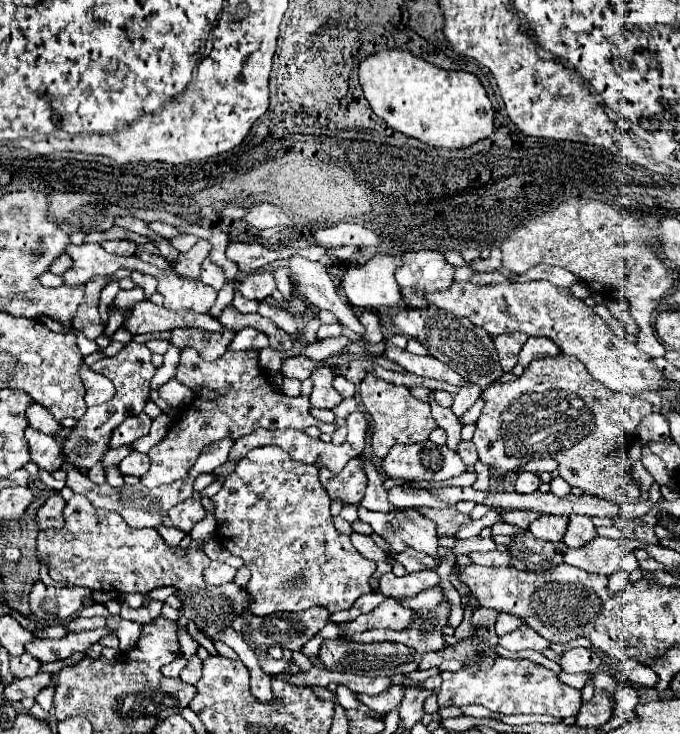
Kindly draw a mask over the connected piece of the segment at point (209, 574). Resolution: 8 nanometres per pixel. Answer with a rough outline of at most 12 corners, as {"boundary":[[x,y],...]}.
{"boundary":[[212,561],[204,571],[208,585],[232,581],[236,569]]}

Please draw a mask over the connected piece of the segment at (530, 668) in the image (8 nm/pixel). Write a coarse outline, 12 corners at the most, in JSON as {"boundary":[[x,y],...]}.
{"boundary":[[530,659],[444,671],[440,706],[576,715],[580,691]]}

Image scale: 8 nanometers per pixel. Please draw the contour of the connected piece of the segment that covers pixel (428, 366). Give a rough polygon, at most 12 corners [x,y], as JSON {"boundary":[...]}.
{"boundary":[[388,345],[384,355],[422,377],[464,387],[452,367],[430,355],[414,355]]}

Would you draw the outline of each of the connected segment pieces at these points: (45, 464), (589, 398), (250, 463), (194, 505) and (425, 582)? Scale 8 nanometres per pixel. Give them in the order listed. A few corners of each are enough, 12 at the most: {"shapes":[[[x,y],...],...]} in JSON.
{"shapes":[[[32,427],[26,429],[32,461],[46,471],[62,467],[62,447]],[[560,353],[482,391],[472,443],[506,477],[552,457],[638,503],[616,465],[652,411]],[[258,447],[212,497],[252,615],[350,609],[376,563],[318,469]],[[190,497],[168,511],[174,527],[190,533],[206,517],[200,501]],[[436,569],[380,579],[386,597],[416,597],[440,581]]]}

